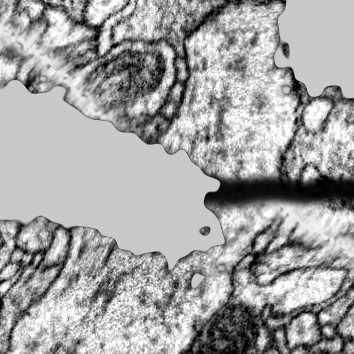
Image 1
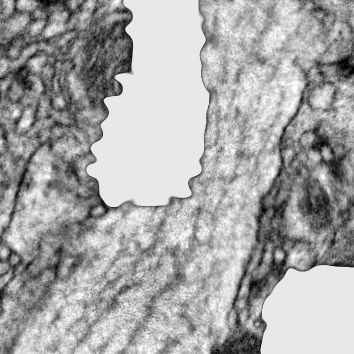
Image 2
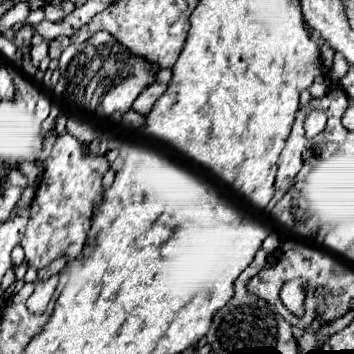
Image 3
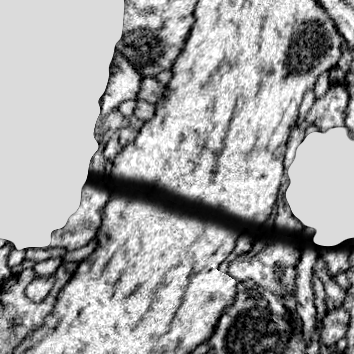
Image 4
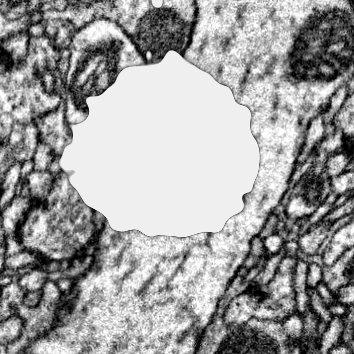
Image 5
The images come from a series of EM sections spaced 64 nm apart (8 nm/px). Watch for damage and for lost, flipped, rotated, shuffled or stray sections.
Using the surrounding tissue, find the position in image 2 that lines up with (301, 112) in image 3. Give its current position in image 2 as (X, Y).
(311, 93)

